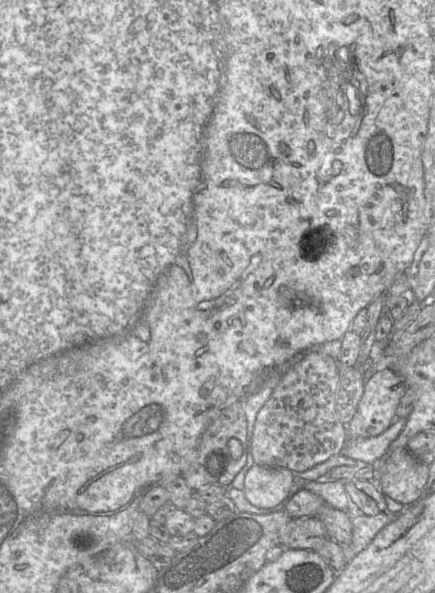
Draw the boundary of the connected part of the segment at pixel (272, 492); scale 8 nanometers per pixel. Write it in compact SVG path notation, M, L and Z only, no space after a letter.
M254 464L244 478L243 493L254 506L273 508L288 498L294 474L281 467L263 467Z

